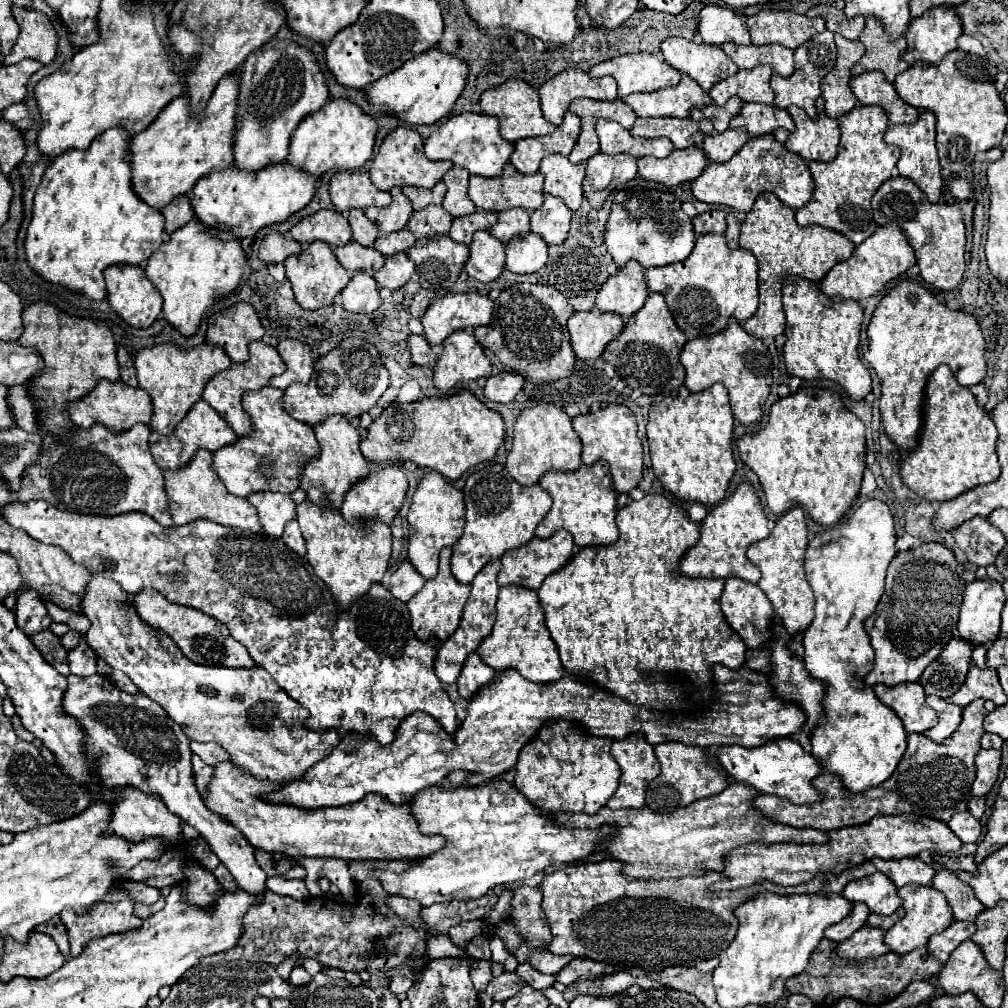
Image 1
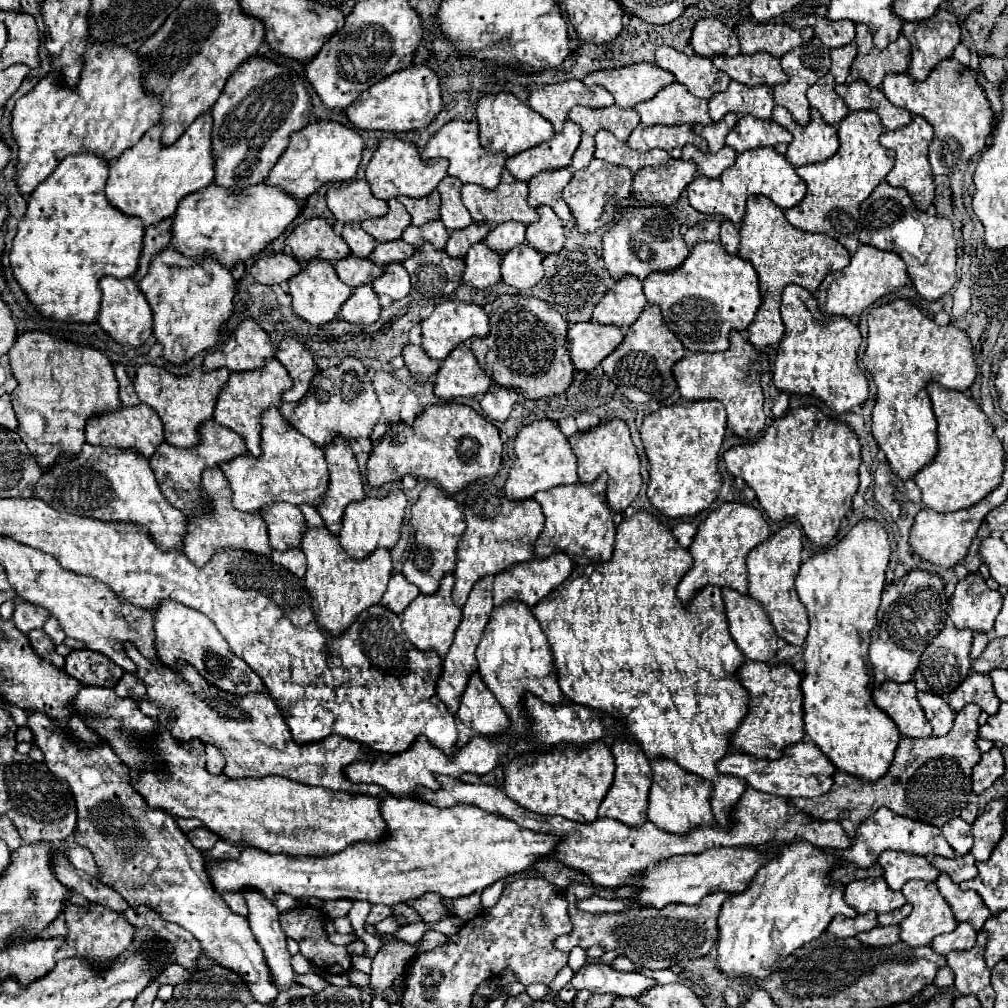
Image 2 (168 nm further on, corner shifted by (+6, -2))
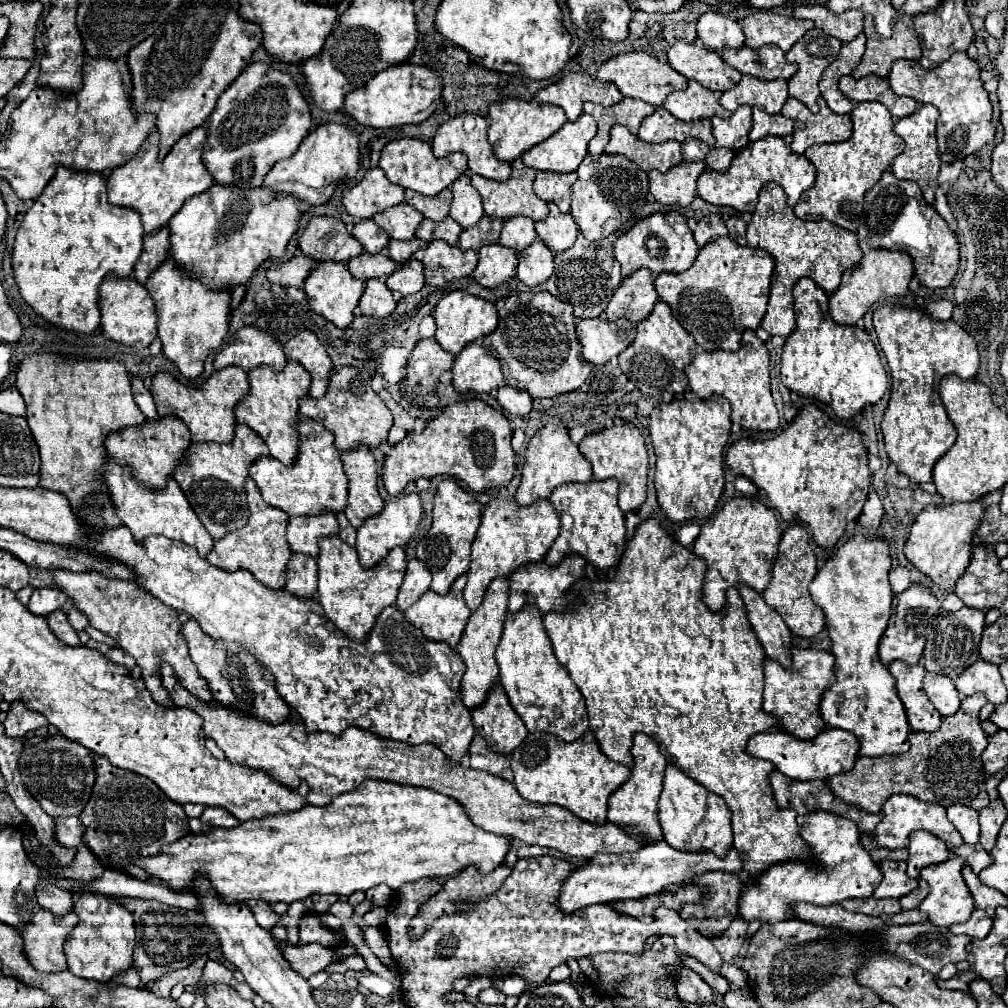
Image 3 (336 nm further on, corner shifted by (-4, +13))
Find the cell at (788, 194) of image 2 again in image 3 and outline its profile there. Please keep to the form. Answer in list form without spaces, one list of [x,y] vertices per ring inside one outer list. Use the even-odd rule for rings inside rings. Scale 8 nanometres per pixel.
[[[764,137],[756,143],[748,143],[744,149],[740,149],[736,153],[736,157],[732,159],[732,165],[724,173],[706,169],[698,177],[698,195],[712,205],[724,205],[724,207],[732,207],[736,211],[752,213],[756,207],[756,201],[758,201],[758,191],[768,181],[780,183],[782,189],[786,191],[788,203],[794,207],[798,197],[814,185],[816,167],[804,155],[792,153],[790,147],[780,137]]]

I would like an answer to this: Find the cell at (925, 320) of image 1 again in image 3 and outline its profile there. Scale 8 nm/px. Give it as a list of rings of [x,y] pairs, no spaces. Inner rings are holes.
[[[900,303],[880,305],[874,311],[874,327],[892,375],[890,401],[882,419],[886,453],[910,481],[932,481],[934,463],[956,441],[956,429],[940,401],[938,385],[948,373],[956,373],[962,379],[974,379],[980,367],[976,341],[956,321],[936,321],[928,313]]]

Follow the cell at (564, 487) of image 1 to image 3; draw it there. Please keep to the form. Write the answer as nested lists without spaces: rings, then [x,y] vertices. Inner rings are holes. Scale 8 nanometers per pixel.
[[[592,479],[586,483],[564,483],[552,491],[550,501],[560,515],[560,535],[554,539],[550,551],[546,553],[548,565],[560,563],[560,559],[570,553],[580,553],[602,571],[608,571],[610,567],[616,567],[620,563],[626,541],[626,527],[624,513],[618,507],[616,485],[616,479]]]

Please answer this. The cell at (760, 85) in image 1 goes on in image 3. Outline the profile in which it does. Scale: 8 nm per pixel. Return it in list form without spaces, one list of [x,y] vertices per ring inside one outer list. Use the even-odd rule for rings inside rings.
[[[742,75],[736,87],[722,93],[720,105],[728,111],[734,111],[738,105],[750,105],[766,113],[780,113],[786,99],[788,99],[788,89],[784,79],[760,81],[758,77]]]

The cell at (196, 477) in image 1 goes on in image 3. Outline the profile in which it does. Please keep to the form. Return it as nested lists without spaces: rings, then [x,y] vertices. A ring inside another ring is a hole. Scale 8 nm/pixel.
[[[250,477],[246,479],[246,501],[248,501],[248,511],[250,511],[246,525],[234,533],[226,533],[222,539],[214,539],[214,547],[210,549],[206,559],[212,565],[218,565],[226,571],[248,569],[264,585],[272,589],[280,589],[284,587],[284,565],[288,563],[288,553],[290,553],[290,547],[286,541],[288,515],[264,503],[256,483]]]

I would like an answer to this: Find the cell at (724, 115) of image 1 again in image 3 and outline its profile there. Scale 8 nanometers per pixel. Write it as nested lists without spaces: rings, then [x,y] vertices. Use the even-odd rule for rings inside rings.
[[[740,105],[730,119],[712,117],[716,147],[728,147],[740,151],[748,145],[748,129],[752,127],[752,109],[748,105]]]

